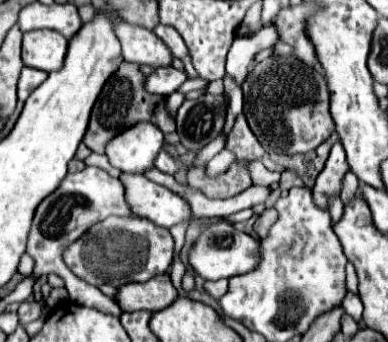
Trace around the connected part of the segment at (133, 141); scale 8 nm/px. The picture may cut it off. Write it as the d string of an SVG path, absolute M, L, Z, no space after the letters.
M137 123L107 145L111 165L133 175L145 175L153 169L159 151L163 151L163 133L153 123Z

